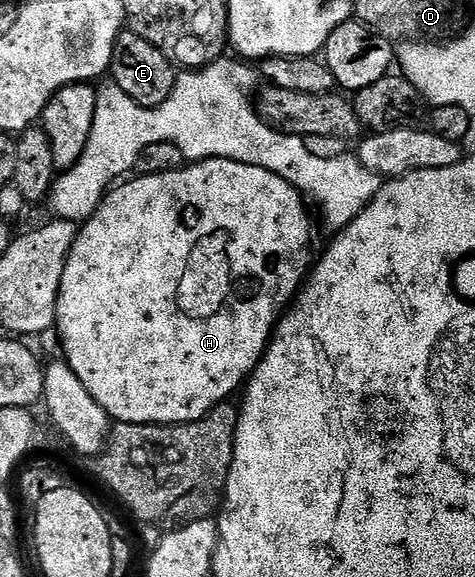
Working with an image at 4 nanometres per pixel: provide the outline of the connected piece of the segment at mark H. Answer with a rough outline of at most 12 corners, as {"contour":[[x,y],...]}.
{"contour":[[219,157],[77,230],[65,360],[123,425],[239,392],[307,202]]}

